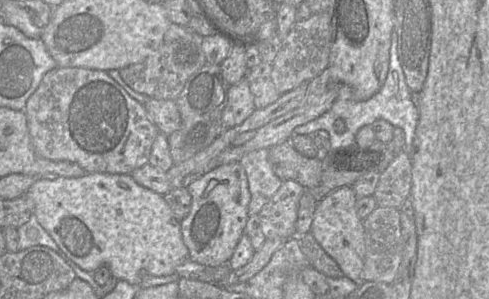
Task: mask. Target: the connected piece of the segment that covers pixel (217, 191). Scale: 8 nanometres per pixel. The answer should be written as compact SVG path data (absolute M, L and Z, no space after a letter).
M240 162L219 165L193 181L187 189L192 204L188 215L181 220L181 232L189 258L212 267L229 262L249 218L251 194L245 169Z

